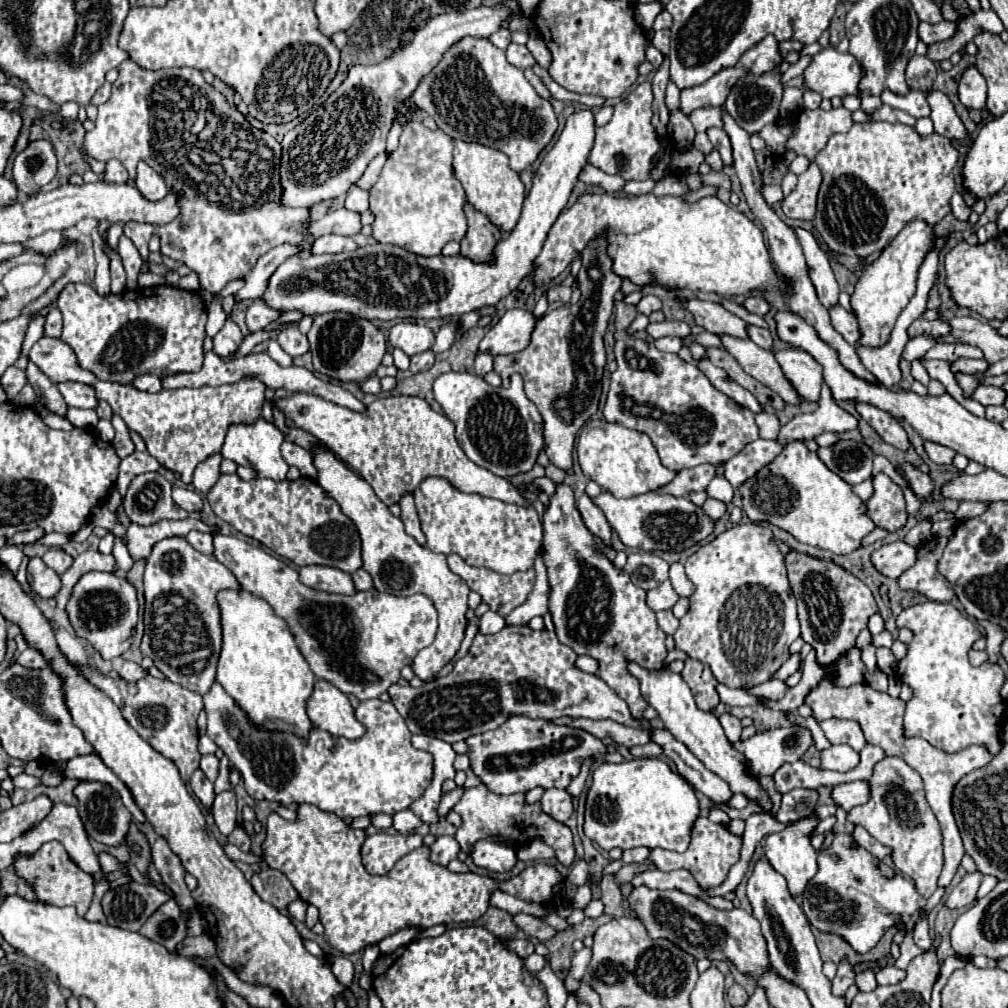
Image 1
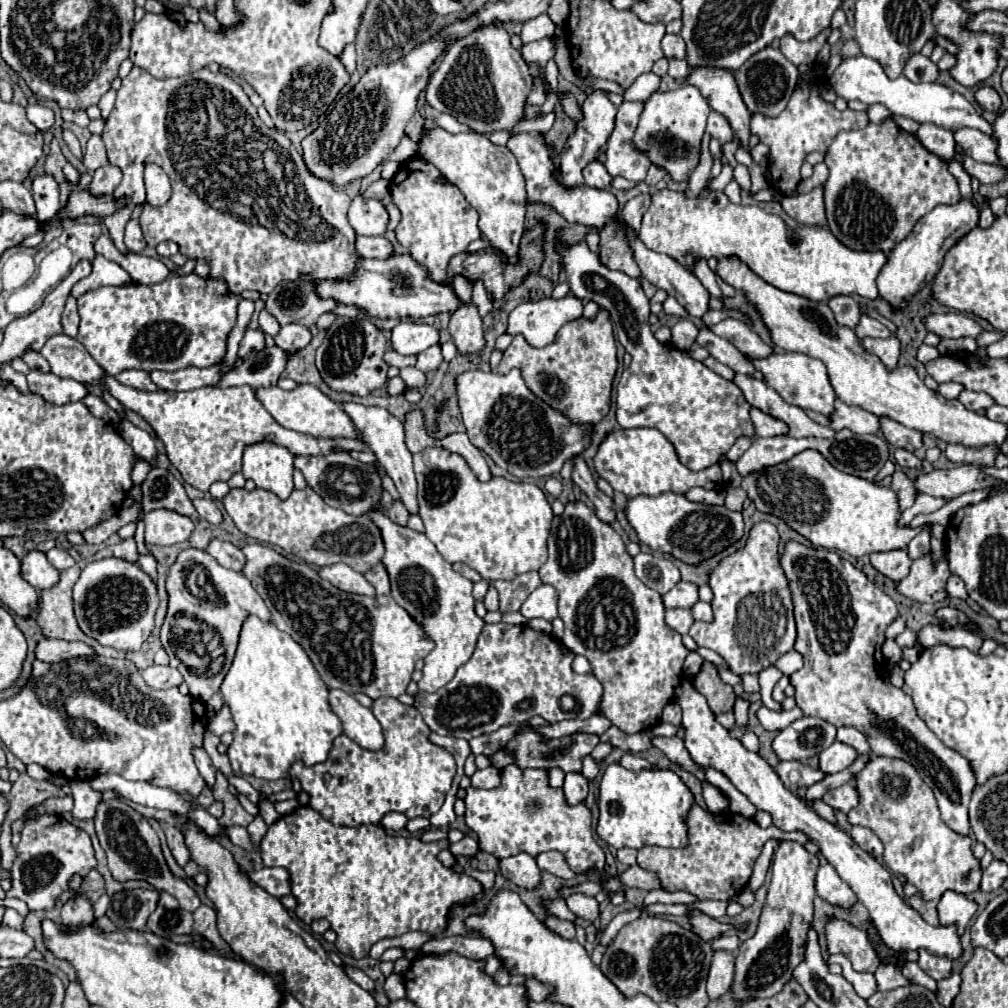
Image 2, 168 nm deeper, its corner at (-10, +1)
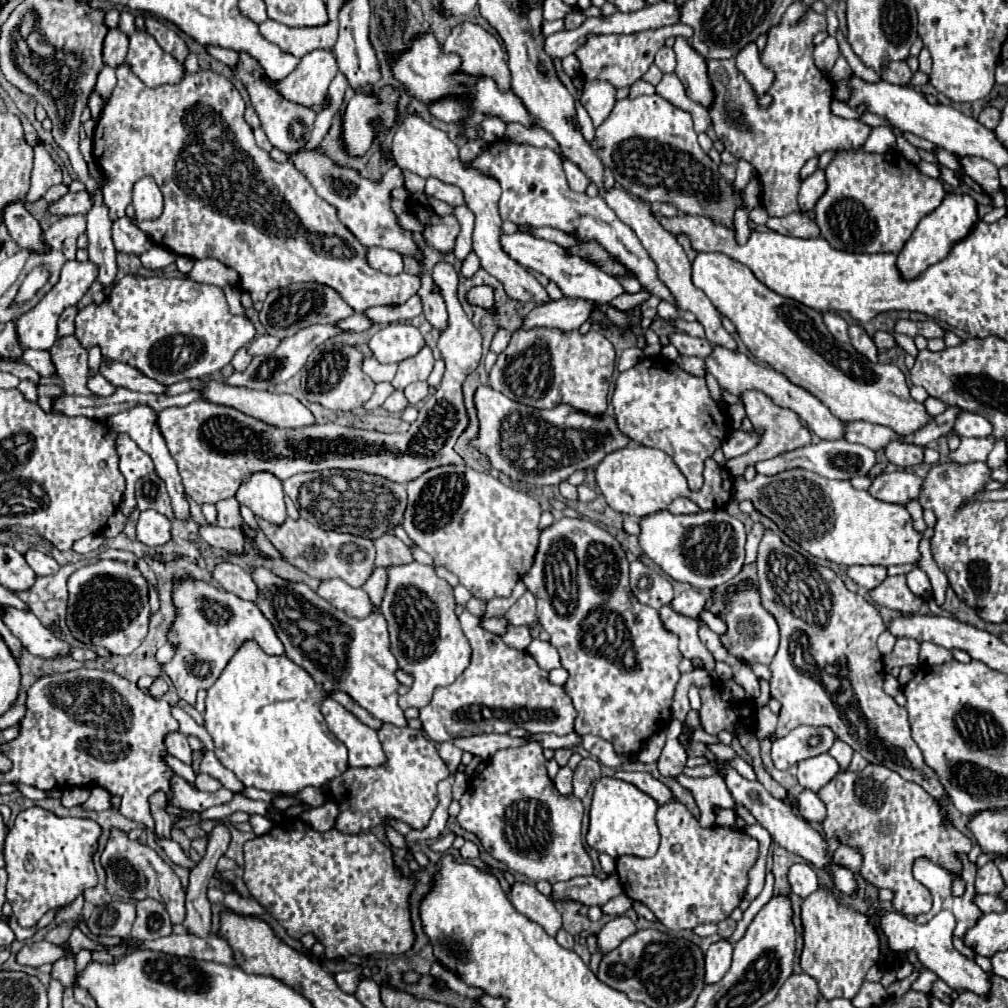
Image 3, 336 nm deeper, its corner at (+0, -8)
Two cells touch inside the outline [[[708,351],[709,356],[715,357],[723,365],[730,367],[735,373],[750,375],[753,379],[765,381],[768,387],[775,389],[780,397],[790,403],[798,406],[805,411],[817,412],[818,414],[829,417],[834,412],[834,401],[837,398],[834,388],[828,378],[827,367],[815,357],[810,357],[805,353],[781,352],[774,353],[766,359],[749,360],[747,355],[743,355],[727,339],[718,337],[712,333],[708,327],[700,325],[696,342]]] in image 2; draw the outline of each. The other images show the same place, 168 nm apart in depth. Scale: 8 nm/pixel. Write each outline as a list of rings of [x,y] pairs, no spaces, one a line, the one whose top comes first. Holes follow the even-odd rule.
[[[700,325],[696,342],[708,351],[709,356],[715,357],[723,365],[730,367],[735,373],[750,375],[753,379],[764,380],[764,374],[754,367],[747,355],[743,355],[727,339],[718,337],[708,327]]]
[[[781,352],[769,355],[766,359],[751,360],[751,362],[761,374],[764,374],[768,387],[775,389],[786,403],[798,406],[808,413],[816,411],[826,417],[834,412],[836,392],[828,378],[827,367],[820,359],[810,357],[805,353]]]

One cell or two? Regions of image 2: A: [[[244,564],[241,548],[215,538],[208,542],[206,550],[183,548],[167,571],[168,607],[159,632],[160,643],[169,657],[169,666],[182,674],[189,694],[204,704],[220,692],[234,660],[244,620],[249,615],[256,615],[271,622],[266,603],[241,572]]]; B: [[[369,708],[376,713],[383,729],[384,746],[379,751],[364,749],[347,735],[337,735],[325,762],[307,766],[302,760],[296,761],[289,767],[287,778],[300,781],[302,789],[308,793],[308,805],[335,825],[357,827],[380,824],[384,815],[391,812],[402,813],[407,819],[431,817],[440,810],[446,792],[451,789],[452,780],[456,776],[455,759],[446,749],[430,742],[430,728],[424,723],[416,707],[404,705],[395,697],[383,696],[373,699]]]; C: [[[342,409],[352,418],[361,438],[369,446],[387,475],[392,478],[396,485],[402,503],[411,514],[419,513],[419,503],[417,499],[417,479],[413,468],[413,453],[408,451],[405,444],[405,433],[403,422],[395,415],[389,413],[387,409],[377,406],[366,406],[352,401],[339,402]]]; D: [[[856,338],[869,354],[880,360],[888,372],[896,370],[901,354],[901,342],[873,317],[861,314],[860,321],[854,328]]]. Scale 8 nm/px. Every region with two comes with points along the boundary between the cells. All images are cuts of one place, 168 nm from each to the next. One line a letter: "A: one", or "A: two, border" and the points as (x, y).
A: two, border (204, 550), (224, 566), (240, 572)
B: one
C: one
D: two, border (891, 335), (889, 334), (884, 337), (867, 336), (860, 341)

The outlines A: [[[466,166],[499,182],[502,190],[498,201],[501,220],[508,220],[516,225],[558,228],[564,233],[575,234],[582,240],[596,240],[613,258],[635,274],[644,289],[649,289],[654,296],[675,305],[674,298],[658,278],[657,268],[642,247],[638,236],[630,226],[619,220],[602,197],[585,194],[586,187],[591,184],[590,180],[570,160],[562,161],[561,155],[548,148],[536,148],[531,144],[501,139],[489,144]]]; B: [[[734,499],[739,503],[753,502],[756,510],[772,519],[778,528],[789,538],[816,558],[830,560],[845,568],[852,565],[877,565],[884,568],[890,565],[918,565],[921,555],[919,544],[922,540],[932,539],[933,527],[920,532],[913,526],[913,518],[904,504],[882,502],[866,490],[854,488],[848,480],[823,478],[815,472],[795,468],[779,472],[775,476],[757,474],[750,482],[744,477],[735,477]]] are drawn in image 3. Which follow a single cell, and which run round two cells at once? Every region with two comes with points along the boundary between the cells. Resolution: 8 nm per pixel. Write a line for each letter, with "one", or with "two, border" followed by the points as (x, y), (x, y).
A: two, border (563, 161), (562, 168), (567, 184), (575, 191), (584, 193)
B: one

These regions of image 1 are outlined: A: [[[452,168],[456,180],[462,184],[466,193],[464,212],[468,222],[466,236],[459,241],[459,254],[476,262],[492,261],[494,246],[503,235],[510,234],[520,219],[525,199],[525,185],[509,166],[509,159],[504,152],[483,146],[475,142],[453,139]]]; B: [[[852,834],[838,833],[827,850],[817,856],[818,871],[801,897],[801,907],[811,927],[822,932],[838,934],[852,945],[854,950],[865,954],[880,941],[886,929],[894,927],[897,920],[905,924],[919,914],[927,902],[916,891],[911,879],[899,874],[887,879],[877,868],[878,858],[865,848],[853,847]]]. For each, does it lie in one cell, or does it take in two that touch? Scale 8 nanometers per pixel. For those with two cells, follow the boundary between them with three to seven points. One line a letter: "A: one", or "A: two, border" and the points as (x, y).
A: two, border (466, 203), (469, 203), (482, 213), (502, 235)
B: one

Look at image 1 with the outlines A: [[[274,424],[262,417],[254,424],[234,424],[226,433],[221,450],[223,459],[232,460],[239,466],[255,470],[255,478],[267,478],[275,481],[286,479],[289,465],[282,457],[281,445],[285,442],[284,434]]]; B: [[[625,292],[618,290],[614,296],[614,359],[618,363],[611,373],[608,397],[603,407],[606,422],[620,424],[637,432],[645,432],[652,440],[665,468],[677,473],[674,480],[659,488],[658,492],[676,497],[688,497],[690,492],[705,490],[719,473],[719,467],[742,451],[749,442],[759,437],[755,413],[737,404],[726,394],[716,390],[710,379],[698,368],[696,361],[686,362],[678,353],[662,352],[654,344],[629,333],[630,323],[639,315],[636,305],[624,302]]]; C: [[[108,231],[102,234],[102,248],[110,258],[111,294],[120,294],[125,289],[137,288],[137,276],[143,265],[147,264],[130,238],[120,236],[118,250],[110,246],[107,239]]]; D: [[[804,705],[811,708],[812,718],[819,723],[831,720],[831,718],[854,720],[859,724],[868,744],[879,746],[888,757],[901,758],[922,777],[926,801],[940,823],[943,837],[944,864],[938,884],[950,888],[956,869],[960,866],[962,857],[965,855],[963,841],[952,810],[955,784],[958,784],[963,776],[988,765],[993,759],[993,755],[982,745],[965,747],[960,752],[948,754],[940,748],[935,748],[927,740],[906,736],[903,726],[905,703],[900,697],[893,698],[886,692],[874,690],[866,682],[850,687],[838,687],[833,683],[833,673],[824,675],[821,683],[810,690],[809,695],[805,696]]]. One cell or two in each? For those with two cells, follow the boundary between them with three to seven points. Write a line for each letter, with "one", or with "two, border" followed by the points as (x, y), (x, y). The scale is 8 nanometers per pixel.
A: one
B: two, border (719, 466), (709, 462), (700, 463), (693, 467), (680, 469), (677, 473)
C: two, border (117, 250), (126, 274), (126, 288)
D: one

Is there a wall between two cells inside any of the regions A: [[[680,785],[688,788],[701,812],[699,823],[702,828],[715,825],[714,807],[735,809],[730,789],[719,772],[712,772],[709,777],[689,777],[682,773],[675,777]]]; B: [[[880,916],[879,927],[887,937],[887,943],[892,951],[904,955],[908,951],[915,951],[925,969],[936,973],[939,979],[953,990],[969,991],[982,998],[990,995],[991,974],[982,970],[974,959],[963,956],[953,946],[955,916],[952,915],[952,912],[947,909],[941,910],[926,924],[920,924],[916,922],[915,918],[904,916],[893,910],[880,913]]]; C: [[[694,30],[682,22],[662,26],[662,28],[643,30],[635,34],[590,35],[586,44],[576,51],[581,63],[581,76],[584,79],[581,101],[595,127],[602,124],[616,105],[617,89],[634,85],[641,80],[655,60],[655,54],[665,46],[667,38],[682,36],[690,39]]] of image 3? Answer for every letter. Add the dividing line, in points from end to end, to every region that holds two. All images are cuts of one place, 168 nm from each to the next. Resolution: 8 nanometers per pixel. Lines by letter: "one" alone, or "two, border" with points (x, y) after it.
A: one
B: one
C: two, border (584, 81), (605, 79), (616, 89)

